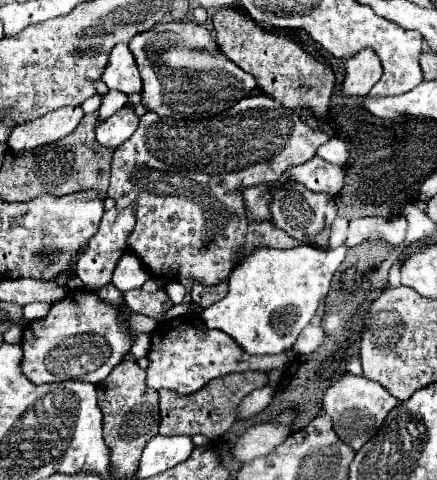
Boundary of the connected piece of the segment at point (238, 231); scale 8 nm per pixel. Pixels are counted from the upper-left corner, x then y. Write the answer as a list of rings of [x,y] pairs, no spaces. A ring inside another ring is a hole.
[[[258,94],[258,96],[250,96],[240,100],[238,104],[234,104],[228,112],[222,112],[220,116],[214,118],[204,118],[204,120],[168,120],[168,118],[160,118],[156,112],[146,112],[140,118],[140,126],[136,128],[136,132],[114,152],[112,158],[112,178],[110,178],[110,186],[108,186],[108,196],[116,200],[116,208],[124,208],[124,204],[136,204],[136,228],[132,232],[132,236],[128,238],[128,248],[140,256],[140,260],[146,264],[146,268],[150,270],[152,276],[156,278],[164,278],[164,280],[184,280],[184,278],[192,278],[192,280],[200,280],[202,284],[218,284],[220,280],[226,280],[228,272],[232,272],[232,262],[238,256],[238,248],[244,246],[246,252],[250,252],[254,246],[272,246],[272,248],[296,248],[300,244],[312,244],[308,238],[296,240],[292,236],[288,236],[284,230],[276,228],[274,224],[256,224],[250,226],[248,220],[244,220],[244,204],[240,204],[240,192],[252,184],[270,184],[272,180],[278,180],[278,176],[294,166],[294,164],[304,164],[310,158],[316,156],[318,146],[326,144],[330,140],[328,134],[318,132],[318,130],[310,130],[302,120],[298,112],[292,112],[288,108],[284,108],[278,100],[272,100],[270,96]]]

